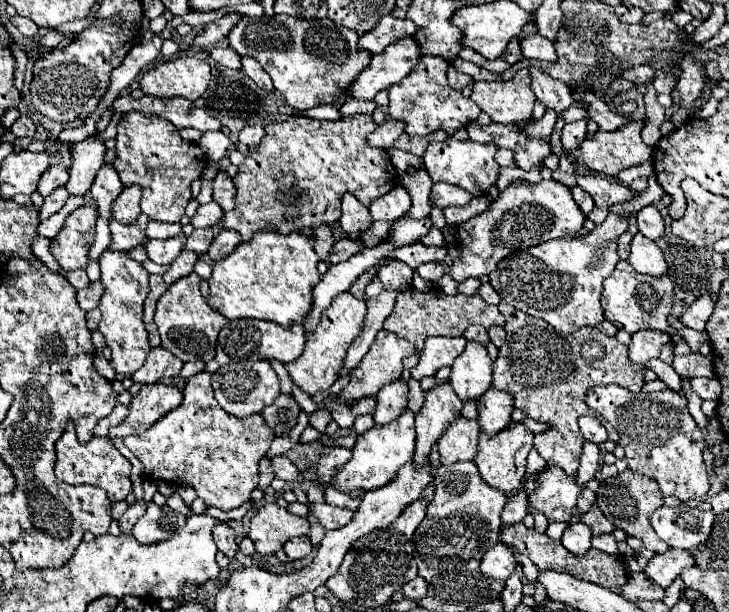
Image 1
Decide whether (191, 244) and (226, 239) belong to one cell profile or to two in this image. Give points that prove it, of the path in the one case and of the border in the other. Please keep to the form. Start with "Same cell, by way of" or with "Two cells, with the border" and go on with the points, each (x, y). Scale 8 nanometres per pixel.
Two cells, with the border (208, 252), (209, 248), (211, 247), (211, 244), (213, 243), (214, 235), (216, 232)

